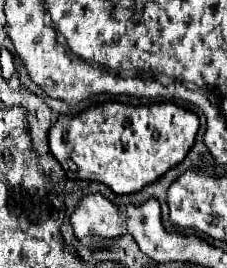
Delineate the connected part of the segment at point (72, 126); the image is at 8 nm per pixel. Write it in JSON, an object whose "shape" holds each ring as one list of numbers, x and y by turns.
{"shape":[[174,103,158,105,92,105,78,115,60,115,50,127,48,141,70,179,88,179,108,185,116,195,138,193,182,163,194,145,198,117]]}

